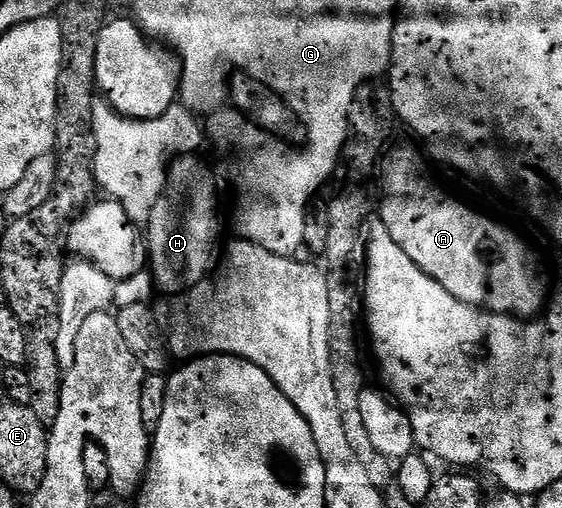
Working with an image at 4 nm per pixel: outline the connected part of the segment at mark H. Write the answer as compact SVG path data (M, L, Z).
M184 156L171 163L165 196L157 200L151 217L145 223L145 245L149 255L149 273L155 281L156 291L164 290L167 296L185 294L200 286L216 269L221 258L219 190L215 187L210 168L199 156Z

